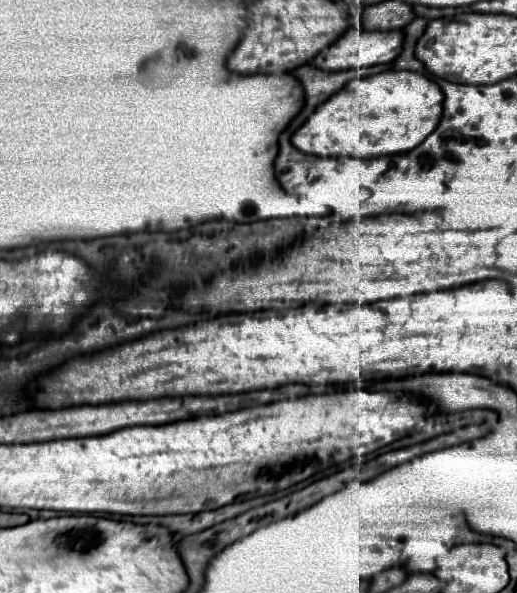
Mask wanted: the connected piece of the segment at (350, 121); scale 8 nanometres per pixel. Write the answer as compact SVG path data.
M383 71L345 85L317 107L291 141L299 151L319 157L347 155L367 159L407 153L437 129L443 115L443 99L441 87L419 71Z

